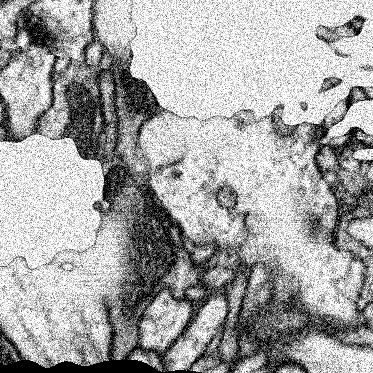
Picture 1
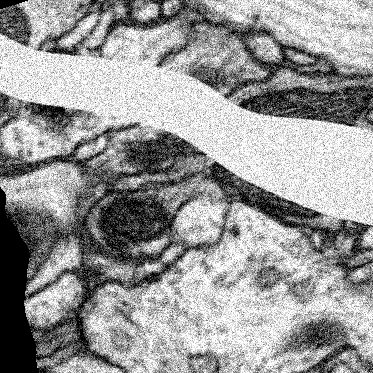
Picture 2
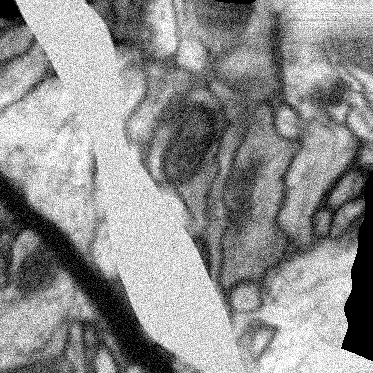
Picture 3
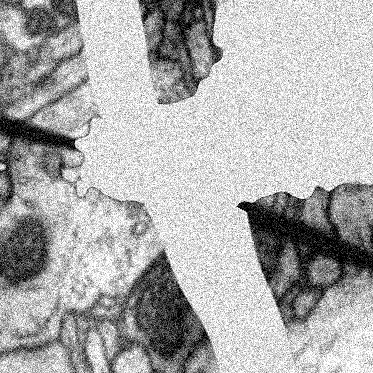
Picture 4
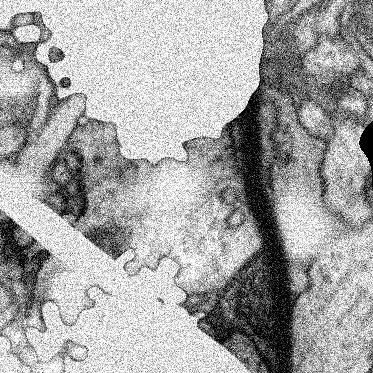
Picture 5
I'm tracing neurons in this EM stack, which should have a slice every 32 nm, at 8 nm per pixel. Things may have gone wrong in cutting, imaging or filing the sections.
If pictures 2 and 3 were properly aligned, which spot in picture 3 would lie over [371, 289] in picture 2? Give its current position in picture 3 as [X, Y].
[58, 334]

